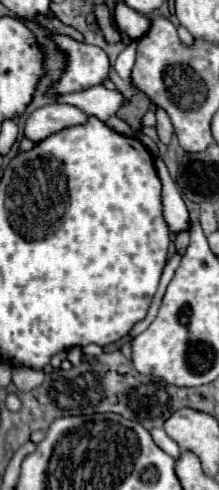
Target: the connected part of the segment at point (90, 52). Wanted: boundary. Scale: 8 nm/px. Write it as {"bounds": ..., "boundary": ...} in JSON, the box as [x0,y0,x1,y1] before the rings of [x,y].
{"bounds":[51,35,109,95],"boundary":[[[55,35],[55,41],[67,53],[69,69],[65,71],[63,79],[51,89],[51,93],[65,95],[73,91],[83,91],[109,79],[109,59],[101,47],[77,43],[71,37],[63,35]]]}

